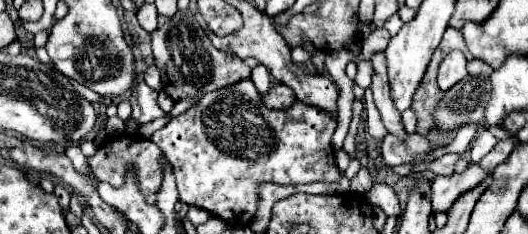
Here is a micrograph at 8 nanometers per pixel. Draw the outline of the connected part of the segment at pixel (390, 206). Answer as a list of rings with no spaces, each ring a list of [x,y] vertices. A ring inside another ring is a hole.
[[[374,183],[374,187],[368,193],[364,193],[364,197],[368,203],[374,203],[374,207],[380,207],[386,215],[398,217],[402,213],[398,195],[388,183]]]

